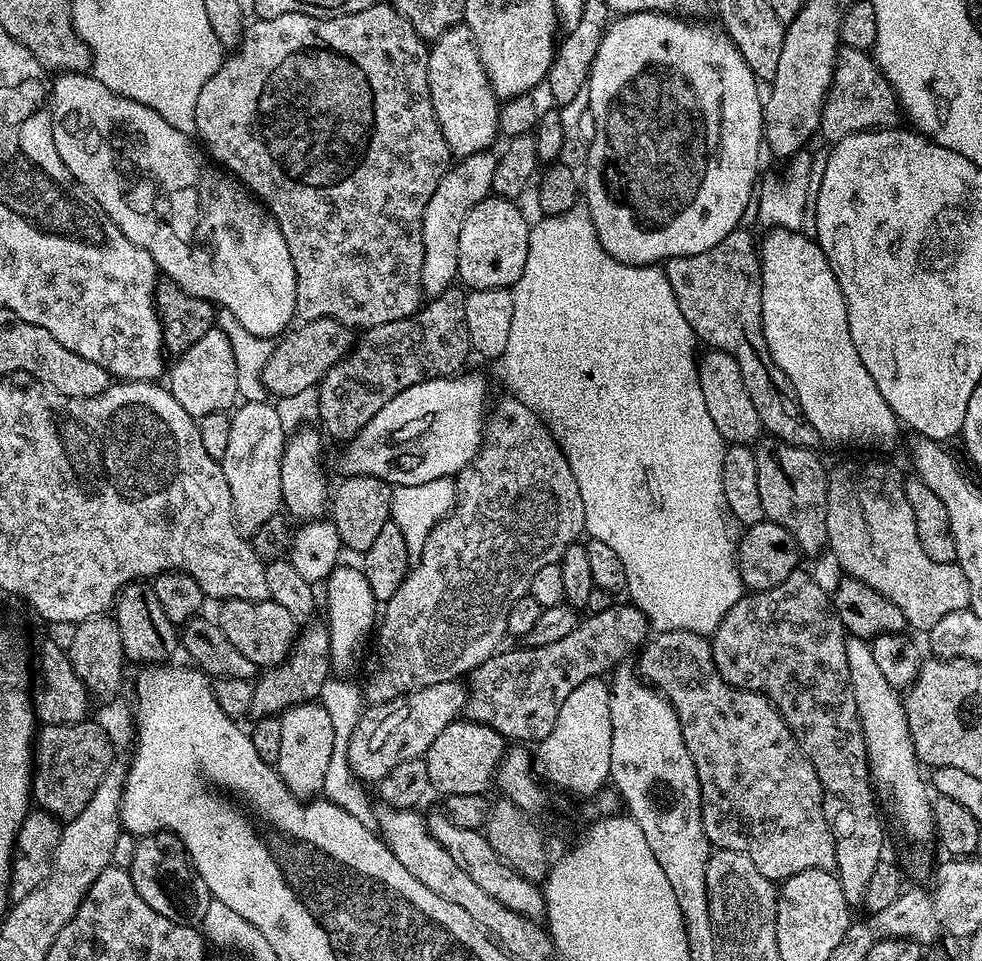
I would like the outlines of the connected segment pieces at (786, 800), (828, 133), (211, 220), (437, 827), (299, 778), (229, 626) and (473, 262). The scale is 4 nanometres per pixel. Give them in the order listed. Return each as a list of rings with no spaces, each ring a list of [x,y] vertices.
[[[661,632],[655,638],[649,639],[643,645],[640,656],[640,672],[639,675],[651,687],[659,690],[664,699],[672,705],[673,712],[676,713],[677,720],[680,721],[680,729],[682,730],[682,738],[686,750],[691,752],[696,758],[696,764],[699,764],[700,777],[704,784],[704,792],[706,790],[732,790],[732,798],[734,806],[732,806],[732,826],[722,826],[714,824],[710,818],[718,818],[718,816],[710,816],[712,812],[708,810],[706,816],[706,824],[708,827],[704,830],[704,837],[708,839],[709,845],[715,846],[717,849],[725,852],[740,852],[754,866],[754,870],[758,870],[758,874],[762,874],[762,878],[773,882],[783,882],[789,880],[794,874],[802,874],[802,870],[826,870],[832,872],[836,868],[836,843],[834,842],[834,834],[828,825],[828,819],[824,817],[824,793],[820,786],[820,779],[816,773],[816,765],[808,759],[803,747],[797,744],[796,737],[792,735],[788,729],[788,724],[784,717],[776,711],[772,703],[760,695],[759,692],[749,692],[746,688],[735,688],[730,686],[726,681],[716,673],[716,667],[712,661],[711,643],[699,632]]]
[[[856,48],[839,49],[835,59],[835,68],[832,71],[832,84],[828,88],[828,97],[824,99],[822,114],[820,115],[819,135],[825,136],[828,142],[835,142],[846,138],[855,132],[871,132],[874,128],[890,128],[897,123],[898,101],[896,93],[888,85],[879,68],[865,52],[859,52]]]
[[[66,72],[57,75],[53,80],[56,81],[52,84],[52,93],[48,96],[49,106],[47,105],[47,107],[50,109],[52,117],[52,141],[58,150],[58,158],[62,158],[62,162],[70,170],[73,178],[117,224],[118,230],[137,249],[143,250],[147,259],[153,265],[156,263],[168,275],[165,277],[171,283],[177,284],[186,294],[197,296],[199,300],[209,301],[221,309],[230,310],[234,314],[237,325],[252,335],[279,337],[293,323],[291,320],[294,320],[296,316],[296,275],[294,274],[294,262],[290,262],[290,250],[286,246],[286,238],[282,238],[282,230],[276,226],[276,221],[272,219],[271,215],[247,191],[216,192],[211,178],[208,177],[208,168],[204,165],[205,157],[198,151],[197,145],[195,143],[193,143],[194,145],[188,144],[189,137],[185,133],[174,130],[174,126],[170,126],[168,122],[154,114],[149,108],[133,100],[127,100],[124,96],[114,95],[110,90],[106,90],[106,86],[102,86],[102,82],[98,82],[91,74]]]
[[[437,810],[430,816],[427,815],[426,823],[428,832],[448,853],[452,861],[466,872],[467,875],[486,894],[490,894],[495,900],[500,900],[502,906],[506,906],[511,912],[517,912],[525,918],[540,918],[544,914],[544,894],[543,891],[533,881],[527,880],[525,876],[519,874],[508,867],[503,860],[497,856],[490,846],[487,837],[477,829],[454,826],[450,823],[443,811]]]
[[[297,702],[279,713],[282,722],[282,743],[278,745],[278,758],[274,767],[276,775],[288,788],[289,793],[322,793],[326,768],[330,765],[331,747],[334,746],[334,726],[328,718],[323,719],[324,717],[324,707],[316,702],[308,705]]]
[[[271,598],[266,600],[222,600],[215,605],[215,627],[220,627],[223,643],[233,653],[237,652],[252,664],[261,664],[261,669],[269,669],[279,664],[289,655],[297,635],[293,613],[288,612]]]
[[[489,198],[478,200],[471,205],[466,214],[466,218],[460,227],[460,233],[456,241],[458,242],[458,254],[456,255],[456,276],[461,285],[469,284],[469,289],[477,288],[508,288],[516,283],[524,268],[525,250],[528,245],[529,221],[524,221],[522,213],[516,209],[517,205],[510,200],[499,198]]]

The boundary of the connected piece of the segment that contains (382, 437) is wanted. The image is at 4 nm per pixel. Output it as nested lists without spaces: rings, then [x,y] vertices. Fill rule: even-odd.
[[[453,374],[439,376],[437,380],[427,380],[421,384],[402,390],[390,402],[380,407],[360,432],[343,445],[344,457],[340,460],[344,476],[373,476],[385,480],[390,486],[422,486],[422,482],[434,482],[443,476],[451,477],[471,464],[480,451],[483,428],[486,423],[484,395],[488,388],[480,376]]]

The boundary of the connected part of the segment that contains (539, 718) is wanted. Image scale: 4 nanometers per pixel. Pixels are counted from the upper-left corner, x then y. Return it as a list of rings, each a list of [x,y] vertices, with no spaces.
[[[625,602],[604,608],[585,620],[583,617],[575,628],[546,646],[519,646],[513,652],[500,652],[482,661],[466,679],[467,700],[463,715],[492,728],[508,742],[545,740],[568,689],[603,677],[603,672],[611,673],[612,664],[618,663],[631,648],[639,649],[649,636],[650,625],[642,610]]]

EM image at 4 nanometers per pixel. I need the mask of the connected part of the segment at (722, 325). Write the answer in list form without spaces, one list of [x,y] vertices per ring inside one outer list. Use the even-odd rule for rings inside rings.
[[[737,226],[718,246],[706,250],[702,254],[690,254],[689,256],[675,256],[667,261],[666,271],[668,281],[674,290],[674,298],[686,318],[686,322],[692,327],[693,333],[704,340],[708,340],[707,347],[718,352],[727,352],[729,357],[736,360],[735,371],[746,393],[746,400],[752,403],[756,416],[769,428],[771,435],[777,440],[784,440],[787,444],[811,445],[817,439],[816,431],[808,424],[800,404],[796,401],[796,394],[792,391],[790,378],[778,370],[778,366],[770,358],[770,352],[766,346],[764,331],[760,325],[760,281],[756,275],[758,272],[758,256],[755,252],[756,244],[750,233],[744,226]]]

